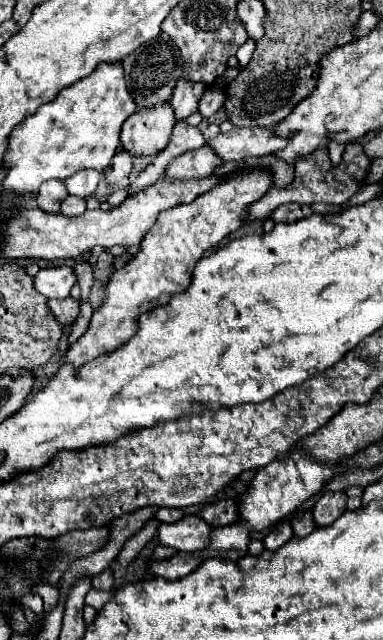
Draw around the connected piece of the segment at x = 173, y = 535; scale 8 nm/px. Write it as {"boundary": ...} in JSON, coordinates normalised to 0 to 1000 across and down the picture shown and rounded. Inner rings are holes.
{"boundary":[[[491,803],[465,816],[418,819],[413,841],[428,853],[475,859],[475,863],[512,863],[533,859],[548,850],[554,822],[533,816],[522,806]]]}

